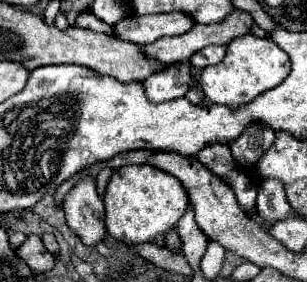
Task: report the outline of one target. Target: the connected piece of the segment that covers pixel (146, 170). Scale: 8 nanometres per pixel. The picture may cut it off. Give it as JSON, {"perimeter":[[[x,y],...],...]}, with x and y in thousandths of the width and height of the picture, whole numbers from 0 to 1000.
{"perimeter":[[[407,585],[368,613],[342,684],[349,826],[381,855],[459,862],[557,819],[616,734],[616,684],[590,642],[498,585]]]}

